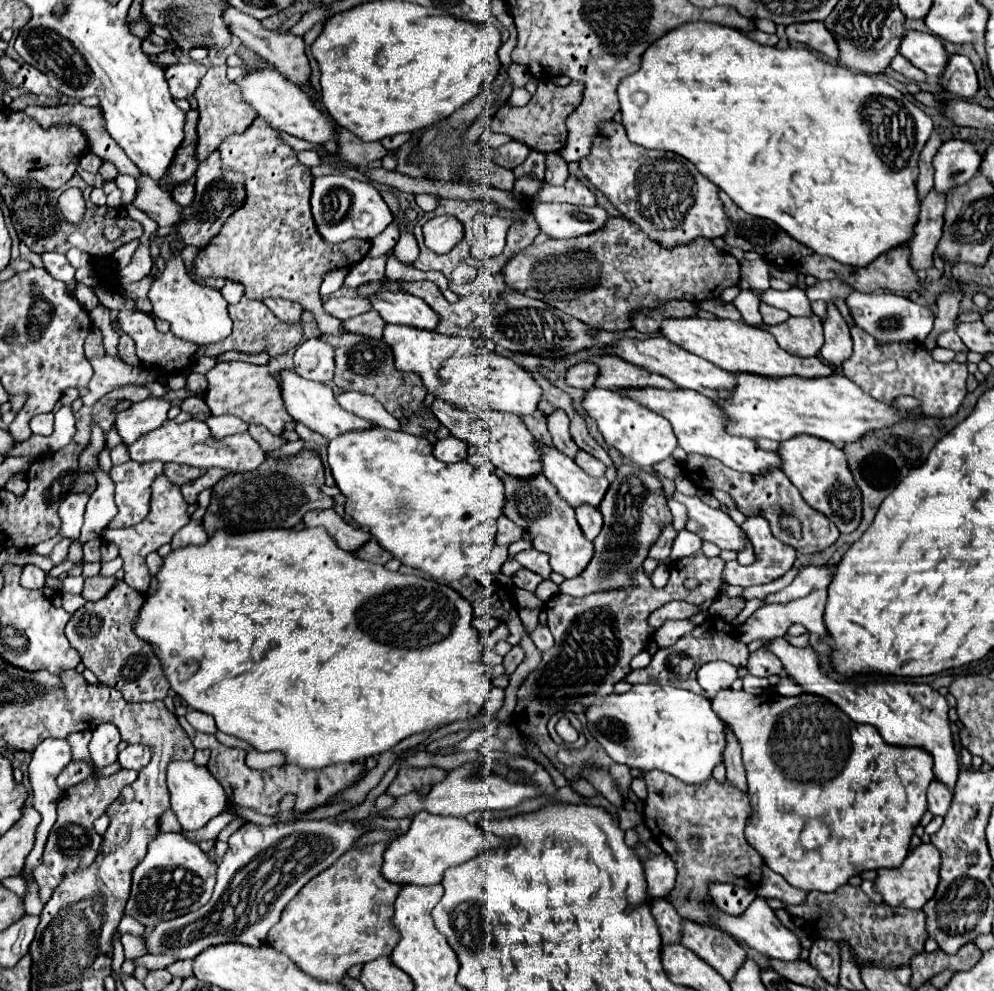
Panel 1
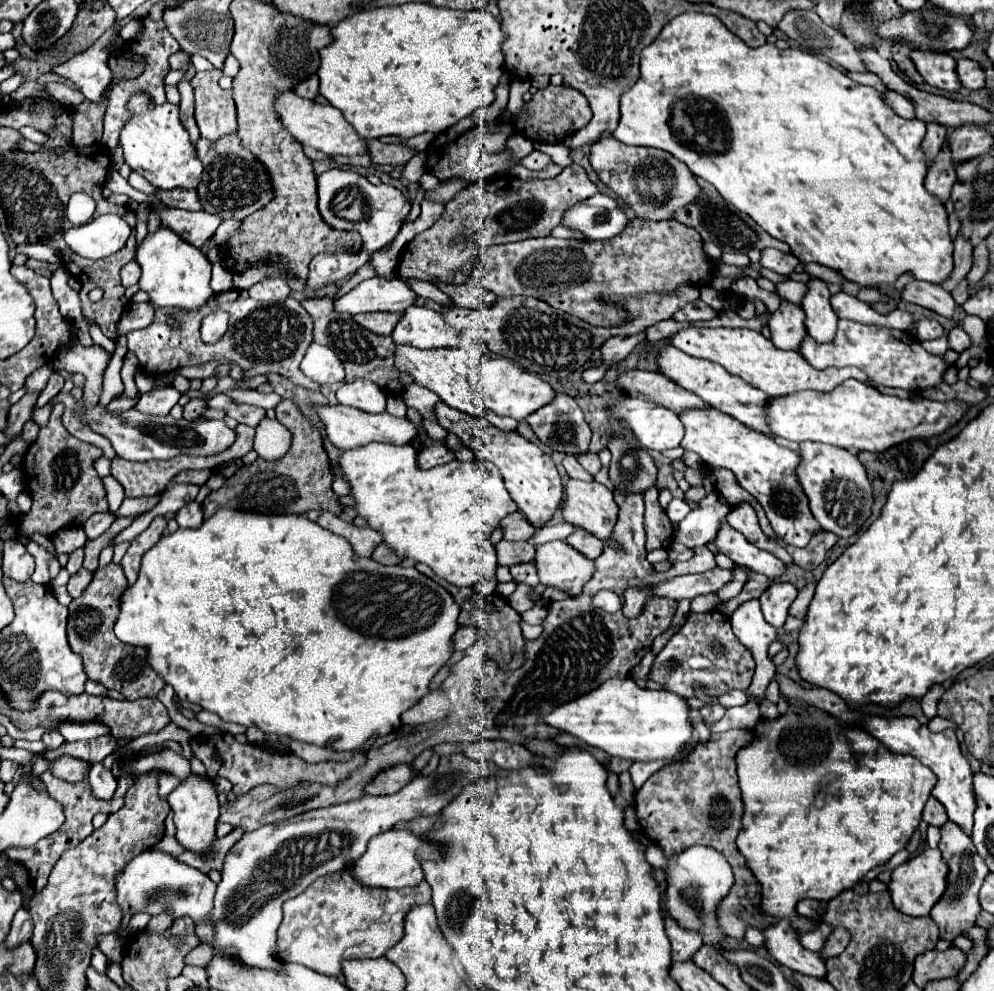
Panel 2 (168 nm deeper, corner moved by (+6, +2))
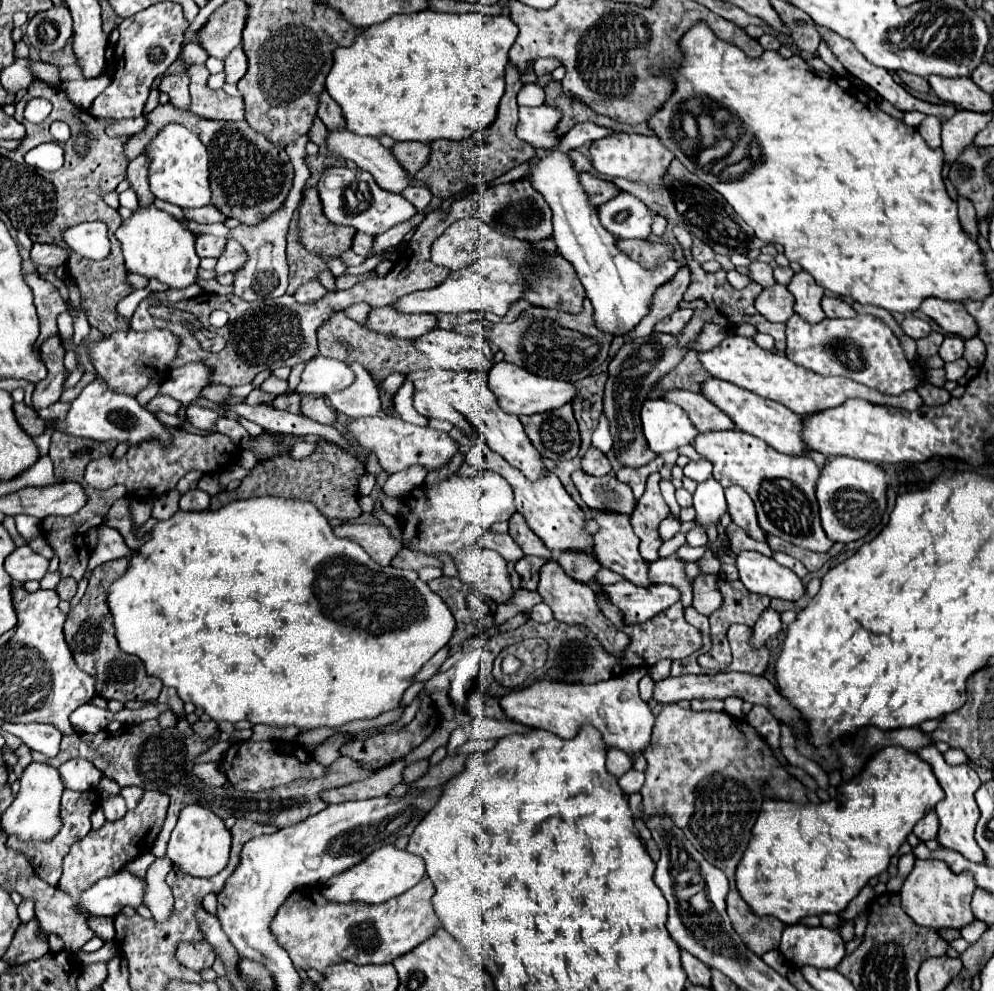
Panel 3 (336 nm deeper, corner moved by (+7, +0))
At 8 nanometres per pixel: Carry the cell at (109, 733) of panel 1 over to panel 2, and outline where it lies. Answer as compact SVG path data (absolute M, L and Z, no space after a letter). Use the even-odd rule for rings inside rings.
M92 763L90 785L92 785L92 793L96 797L110 799L114 795L114 789L116 789L116 779L102 763Z

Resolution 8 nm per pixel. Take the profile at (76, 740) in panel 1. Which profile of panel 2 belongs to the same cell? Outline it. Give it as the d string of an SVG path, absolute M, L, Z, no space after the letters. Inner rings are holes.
M52 771L42 773L40 779L46 783L46 787L48 787L48 791L50 791L50 797L56 799L56 801L60 801L60 805L64 807L66 821L64 821L62 829L54 831L50 837L44 837L42 841L38 841L38 843L32 845L30 849L10 849L10 853L8 853L8 857L10 857L12 861L22 863L22 865L28 869L36 891L42 891L42 889L44 889L44 885L46 885L46 881L48 881L48 875L50 875L52 867L56 865L56 861L60 859L60 855L62 855L66 849L72 849L72 847L76 847L78 843L82 843L82 841L94 831L94 827L92 827L92 817L94 817L96 813L114 813L114 811L118 811L118 809L122 807L124 793L126 793L128 787L132 785L132 777L118 777L118 789L116 789L116 793L112 795L110 801L104 801L104 799L94 797L94 793L92 793L92 789L90 789L90 781L88 781L88 771L86 771L86 775L84 775L84 779L78 781L78 783L68 783L68 781L64 781L64 779L58 779Z

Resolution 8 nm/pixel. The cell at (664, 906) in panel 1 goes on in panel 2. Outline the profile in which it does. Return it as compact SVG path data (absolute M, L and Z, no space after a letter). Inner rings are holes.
M668 915L664 917L664 927L672 945L672 961L688 961L694 949L702 945L702 935L698 931L684 929L678 921L674 921Z

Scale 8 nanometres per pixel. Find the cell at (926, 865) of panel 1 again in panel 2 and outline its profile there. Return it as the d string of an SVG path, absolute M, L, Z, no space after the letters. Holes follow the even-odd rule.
M924 849L922 853L914 855L904 865L900 865L892 871L888 891L890 891L894 907L910 917L928 915L930 909L934 907L934 903L938 901L938 897L942 895L942 889L946 887L946 873L948 871L946 871L946 865L944 865L938 849Z

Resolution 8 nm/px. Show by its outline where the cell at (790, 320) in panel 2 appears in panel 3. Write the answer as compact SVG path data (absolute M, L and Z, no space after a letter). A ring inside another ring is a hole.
M771 285L761 291L755 299L755 309L761 313L767 321L773 323L785 323L795 311L793 311L793 295L785 285Z

